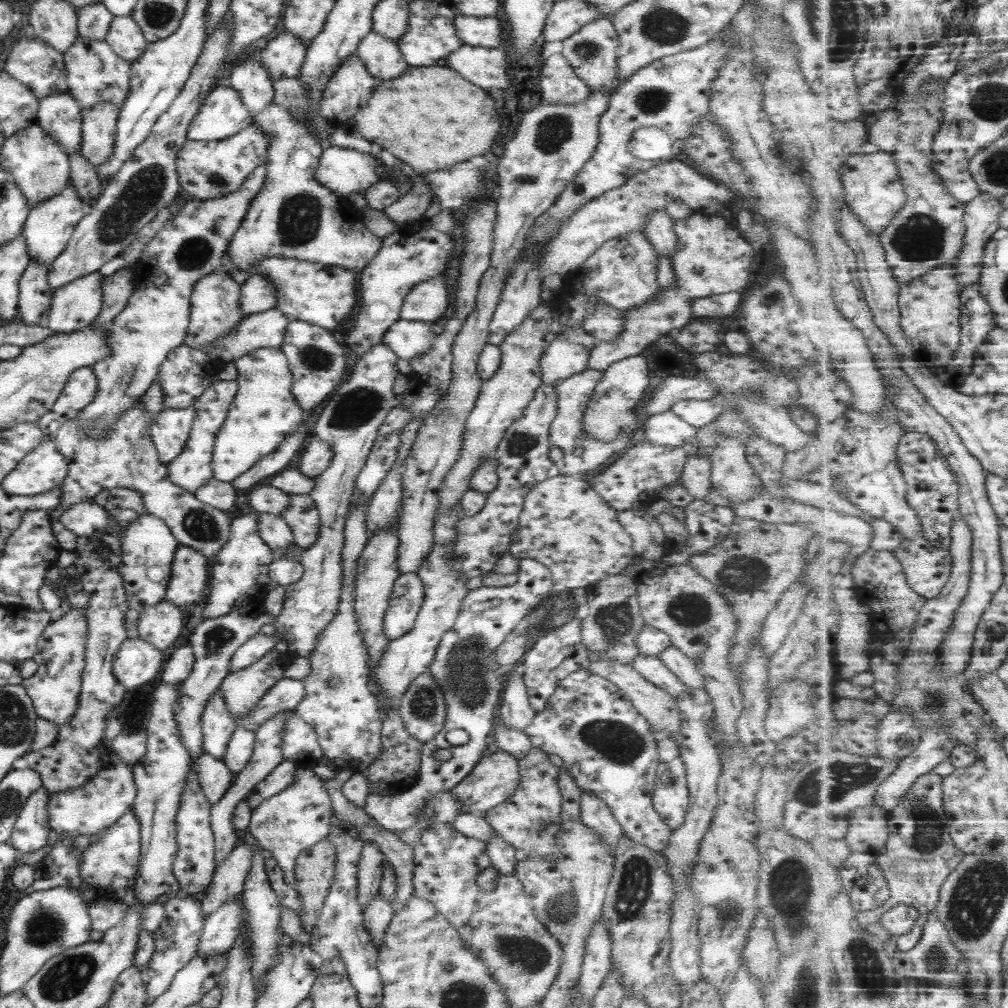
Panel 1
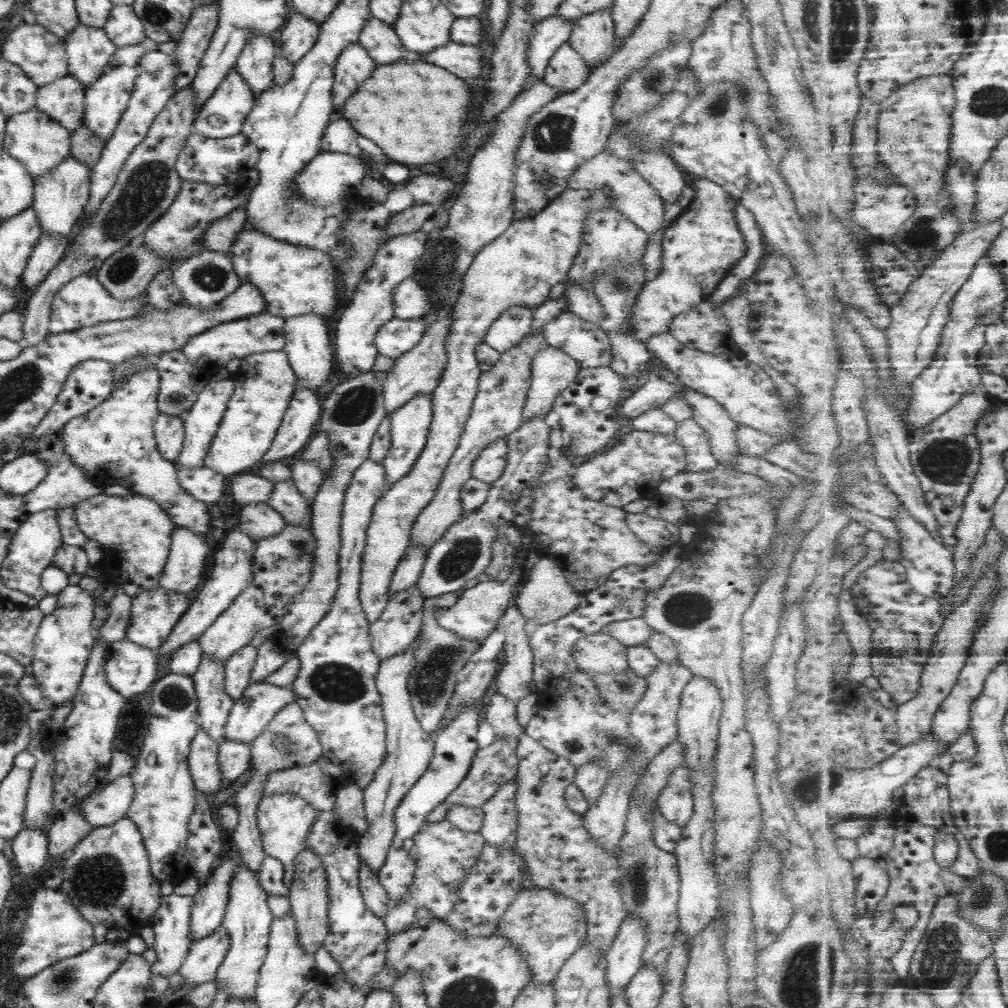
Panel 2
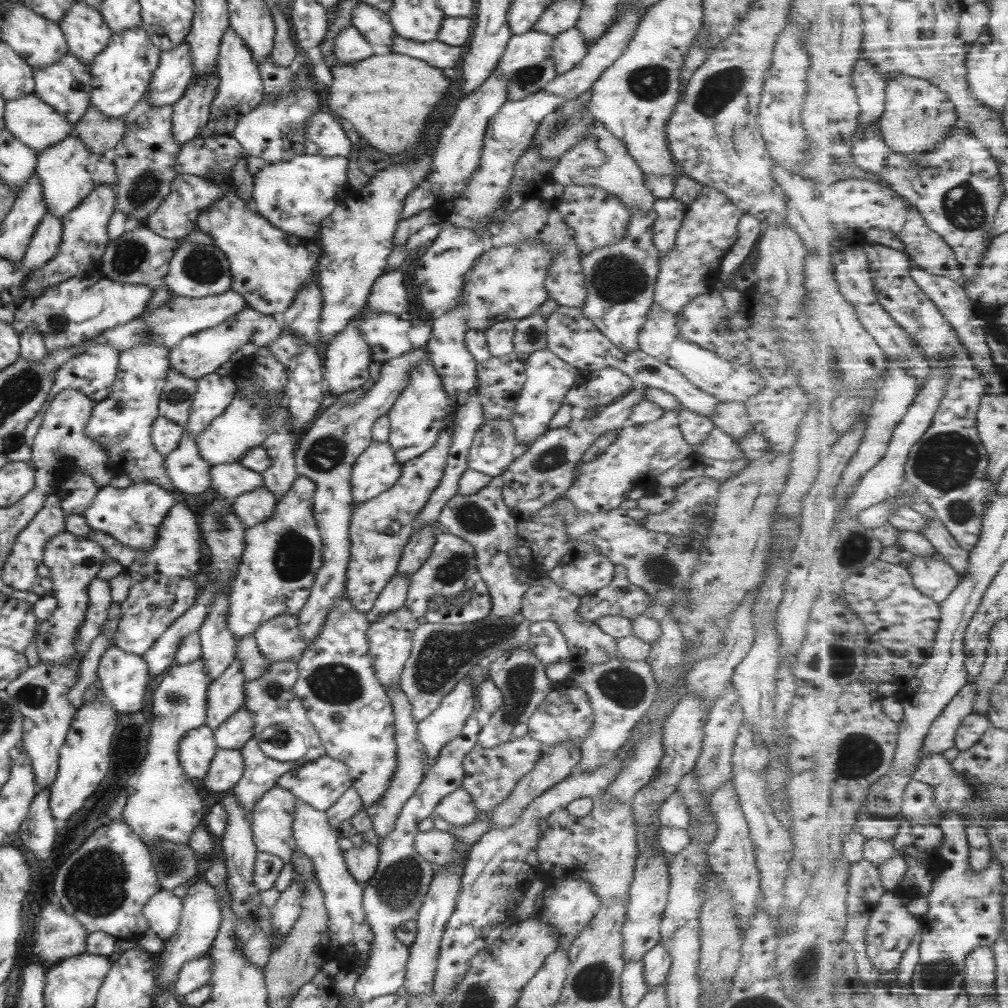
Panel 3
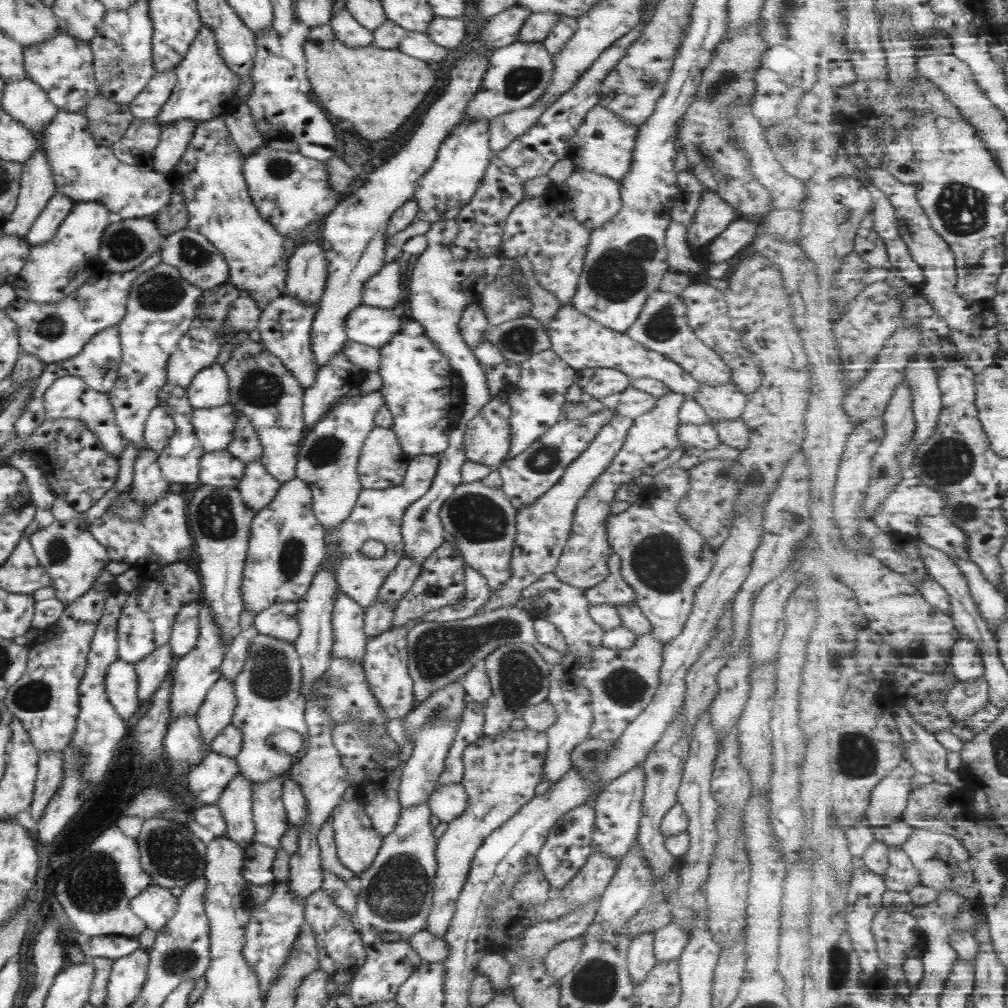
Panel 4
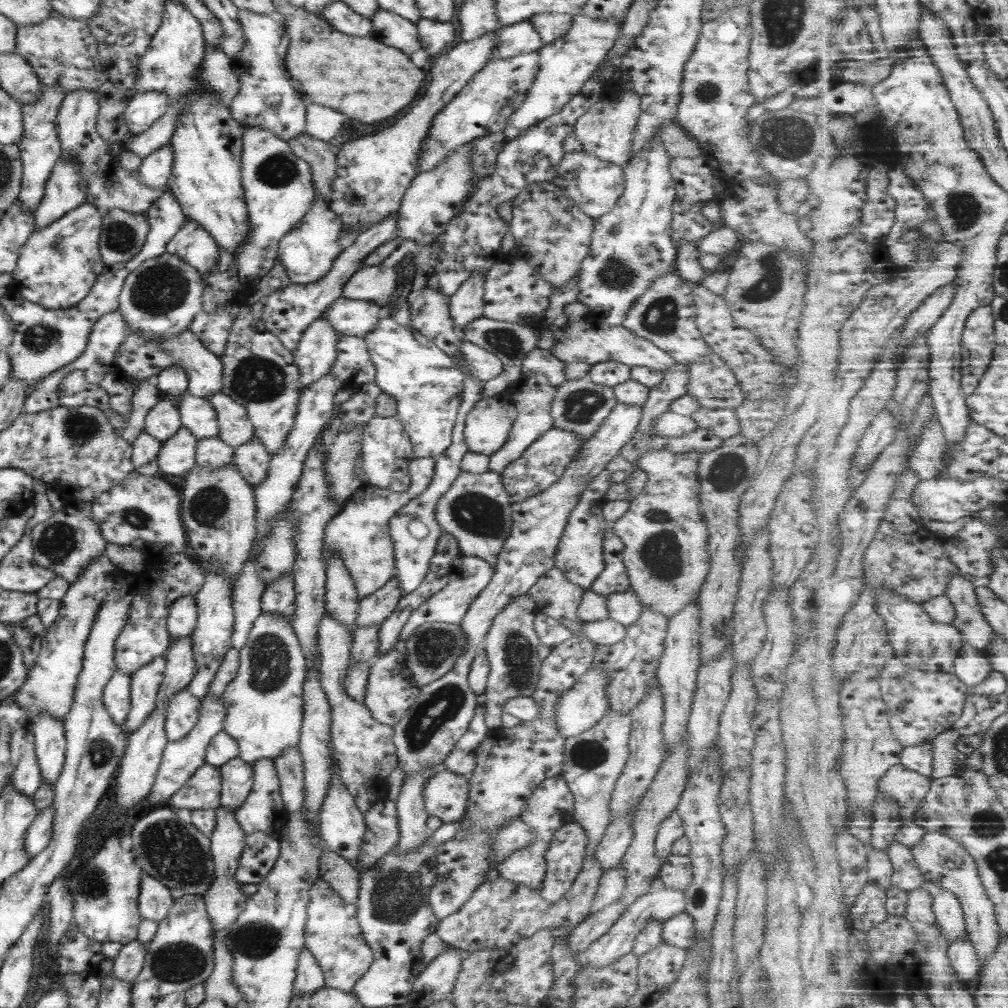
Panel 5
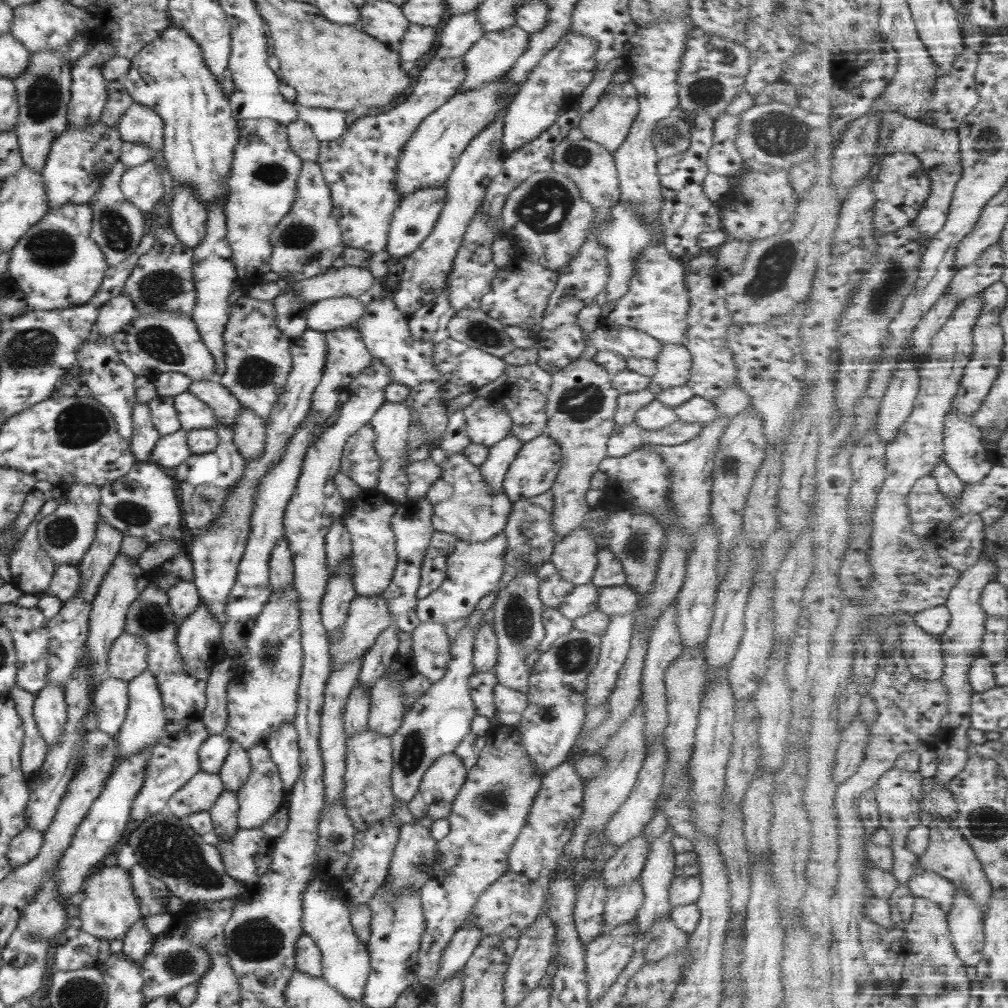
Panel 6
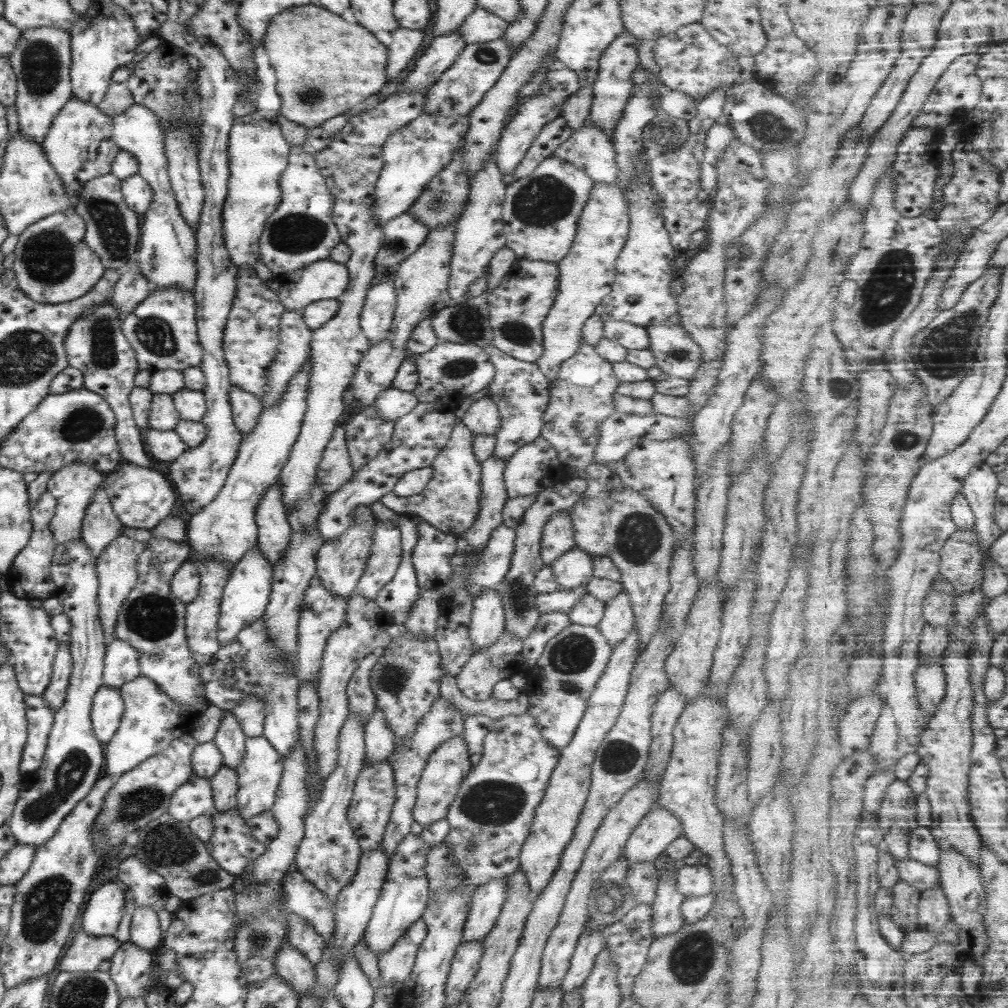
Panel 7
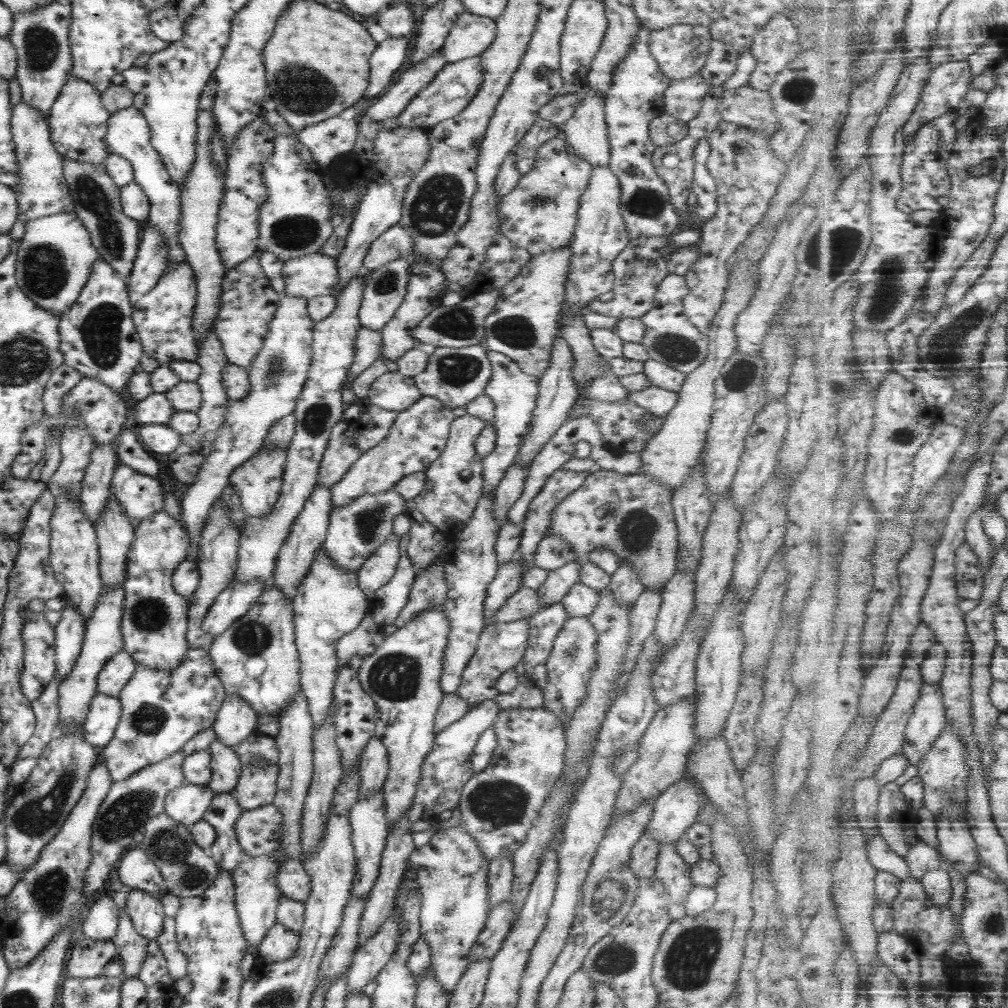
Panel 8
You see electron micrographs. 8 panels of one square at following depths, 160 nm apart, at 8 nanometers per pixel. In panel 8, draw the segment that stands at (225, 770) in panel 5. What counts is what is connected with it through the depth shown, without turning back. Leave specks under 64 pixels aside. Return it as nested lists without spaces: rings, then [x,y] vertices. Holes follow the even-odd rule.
[[[225,694],[210,727],[216,740],[234,747],[256,729],[257,722],[257,716],[248,702],[236,694]]]

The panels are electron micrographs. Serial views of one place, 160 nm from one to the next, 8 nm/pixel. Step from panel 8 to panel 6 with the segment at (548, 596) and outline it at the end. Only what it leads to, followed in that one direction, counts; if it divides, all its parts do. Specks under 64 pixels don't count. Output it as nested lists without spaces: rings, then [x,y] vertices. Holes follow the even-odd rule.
[[[583,522],[553,545],[548,562],[557,568],[561,578],[574,586],[589,584],[597,567],[597,549],[588,526]]]

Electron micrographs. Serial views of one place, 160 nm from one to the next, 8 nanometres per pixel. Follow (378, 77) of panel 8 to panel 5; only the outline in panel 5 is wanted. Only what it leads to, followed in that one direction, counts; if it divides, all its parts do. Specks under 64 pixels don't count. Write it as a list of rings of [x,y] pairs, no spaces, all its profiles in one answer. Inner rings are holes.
[[[420,18],[415,24],[418,41],[428,56],[437,56],[449,42],[455,40],[455,29],[449,22],[437,22]]]

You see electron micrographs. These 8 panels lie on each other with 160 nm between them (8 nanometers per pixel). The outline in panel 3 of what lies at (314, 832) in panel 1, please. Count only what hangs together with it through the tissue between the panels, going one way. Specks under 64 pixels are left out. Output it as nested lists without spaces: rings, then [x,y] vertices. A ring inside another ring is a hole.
[[[274,785],[261,795],[261,798],[255,803],[255,807],[253,807],[253,811],[250,812],[249,816],[251,833],[253,834],[253,845],[256,846],[259,852],[273,854],[273,856],[277,856],[277,858],[282,860],[281,870],[278,872],[272,886],[279,892],[288,888],[289,883],[294,878],[293,867],[290,863],[291,855],[296,849],[293,836],[291,836],[291,819],[294,813],[293,805],[295,805],[295,798],[289,791]]]

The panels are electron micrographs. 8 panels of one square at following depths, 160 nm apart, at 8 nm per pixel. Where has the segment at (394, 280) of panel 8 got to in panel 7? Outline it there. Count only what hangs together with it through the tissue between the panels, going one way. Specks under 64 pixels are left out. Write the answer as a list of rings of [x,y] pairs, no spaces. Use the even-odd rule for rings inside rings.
[[[383,279],[367,290],[359,316],[359,327],[369,345],[385,341],[394,316],[396,298],[391,279]]]

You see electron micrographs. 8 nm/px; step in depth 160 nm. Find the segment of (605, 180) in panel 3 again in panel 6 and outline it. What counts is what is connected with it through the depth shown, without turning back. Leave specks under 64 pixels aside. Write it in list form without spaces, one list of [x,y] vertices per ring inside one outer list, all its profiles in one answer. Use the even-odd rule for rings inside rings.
[[[619,67],[612,71],[611,79],[602,92],[602,96],[583,116],[580,116],[578,127],[585,139],[596,142],[607,152],[613,153],[623,142],[633,119],[638,113],[637,93]]]

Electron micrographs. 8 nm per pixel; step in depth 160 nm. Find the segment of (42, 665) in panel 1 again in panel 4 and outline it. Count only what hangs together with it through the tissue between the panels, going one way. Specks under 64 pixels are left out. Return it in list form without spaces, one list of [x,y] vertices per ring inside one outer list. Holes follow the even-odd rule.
[[[77,518],[67,522],[54,520],[49,526],[40,528],[28,536],[37,563],[52,580],[54,597],[64,605],[77,600],[94,584],[97,575],[109,562],[108,555],[88,531],[88,525]]]

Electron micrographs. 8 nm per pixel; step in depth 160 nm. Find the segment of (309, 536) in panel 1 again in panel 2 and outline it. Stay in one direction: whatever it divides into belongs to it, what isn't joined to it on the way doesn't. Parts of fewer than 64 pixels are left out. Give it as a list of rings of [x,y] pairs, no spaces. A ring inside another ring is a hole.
[[[290,478],[272,483],[272,491],[266,503],[273,507],[273,510],[278,512],[287,524],[301,528],[310,525],[310,504],[295,488]]]

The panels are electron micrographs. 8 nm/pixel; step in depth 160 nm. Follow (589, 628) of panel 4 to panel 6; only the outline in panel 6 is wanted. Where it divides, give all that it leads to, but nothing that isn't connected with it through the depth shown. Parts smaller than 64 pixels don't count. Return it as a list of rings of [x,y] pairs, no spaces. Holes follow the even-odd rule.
[[[548,561],[541,564],[536,571],[538,580],[538,597],[542,606],[557,608],[574,587],[572,582],[561,578],[557,568]]]

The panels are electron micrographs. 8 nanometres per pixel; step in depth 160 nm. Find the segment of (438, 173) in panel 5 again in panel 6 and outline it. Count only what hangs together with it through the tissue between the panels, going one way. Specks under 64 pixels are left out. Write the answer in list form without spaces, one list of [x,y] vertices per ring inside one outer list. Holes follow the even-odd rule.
[[[443,185],[430,186],[425,189],[415,189],[400,198],[398,207],[393,211],[387,231],[385,255],[392,258],[406,257],[412,253],[431,232],[436,223],[441,207],[446,202],[446,188]]]

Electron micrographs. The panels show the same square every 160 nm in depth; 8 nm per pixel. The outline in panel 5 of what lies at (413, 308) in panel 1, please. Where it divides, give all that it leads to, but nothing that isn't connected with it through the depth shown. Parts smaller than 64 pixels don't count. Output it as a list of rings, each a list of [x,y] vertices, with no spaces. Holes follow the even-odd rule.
[[[385,265],[377,266],[361,266],[347,279],[347,283],[343,284],[341,289],[341,297],[357,301],[370,301],[371,303],[383,300],[389,302],[395,291],[396,276],[395,271],[391,267]]]

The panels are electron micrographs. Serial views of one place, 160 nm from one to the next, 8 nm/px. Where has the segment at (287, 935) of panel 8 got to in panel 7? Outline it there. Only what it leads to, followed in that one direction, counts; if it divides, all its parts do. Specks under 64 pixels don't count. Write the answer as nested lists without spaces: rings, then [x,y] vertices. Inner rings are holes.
[[[282,940],[282,946],[273,959],[275,972],[283,980],[286,980],[296,995],[301,997],[308,994],[314,986],[314,968],[312,964],[298,951],[288,940]]]

